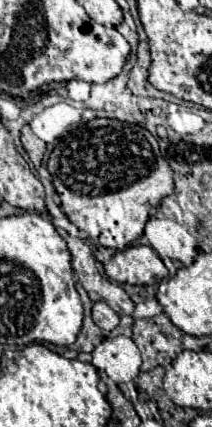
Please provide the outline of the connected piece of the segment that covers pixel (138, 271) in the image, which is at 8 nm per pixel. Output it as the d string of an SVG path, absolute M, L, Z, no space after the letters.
M130 246L116 252L104 266L106 276L114 282L148 286L158 284L168 276L164 262L150 246Z

